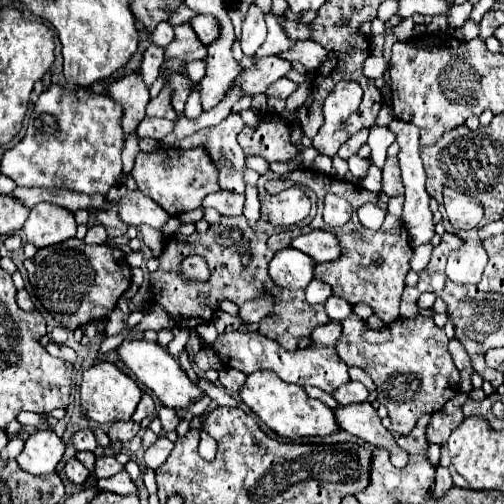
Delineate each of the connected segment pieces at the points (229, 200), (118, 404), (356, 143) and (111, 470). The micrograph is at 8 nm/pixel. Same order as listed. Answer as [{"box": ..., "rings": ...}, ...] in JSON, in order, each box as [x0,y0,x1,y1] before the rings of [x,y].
[{"box":[202,190,244,216],"rings":[[[226,190],[207,195],[202,201],[202,207],[215,208],[221,215],[240,216],[243,214],[244,194],[236,194]]]},{"box":[80,363,142,425],"rings":[[[96,363],[82,373],[82,383],[80,383],[82,415],[100,425],[130,419],[140,397],[142,397],[142,391],[138,387],[138,383],[134,379],[130,379],[128,375],[124,375],[122,371],[118,371],[112,363]]]},{"box":[338,127,370,159],"rings":[[[366,127],[366,129],[362,129],[362,131],[358,131],[356,135],[352,135],[342,147],[340,147],[340,151],[338,151],[338,155],[342,157],[342,159],[348,159],[348,157],[352,157],[352,155],[356,155],[358,153],[358,149],[366,143],[366,139],[368,139],[368,133],[370,133],[370,127]]]},{"box":[94,457,124,479],"rings":[[[100,457],[94,465],[96,477],[98,479],[106,479],[106,477],[114,477],[118,471],[122,471],[124,467],[116,461],[116,457]]]}]

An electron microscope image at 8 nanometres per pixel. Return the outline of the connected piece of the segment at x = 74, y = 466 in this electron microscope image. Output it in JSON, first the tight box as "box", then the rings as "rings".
{"box":[66,457,90,485],"rings":[[[72,457],[72,459],[66,463],[66,477],[68,477],[72,483],[80,485],[80,483],[84,483],[84,481],[88,479],[88,475],[90,475],[90,471],[88,471],[78,459]]]}

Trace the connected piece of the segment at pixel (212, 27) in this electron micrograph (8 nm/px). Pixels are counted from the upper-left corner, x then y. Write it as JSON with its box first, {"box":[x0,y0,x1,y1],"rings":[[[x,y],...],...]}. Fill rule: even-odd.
{"box":[190,15,218,45],"rings":[[[196,15],[190,25],[194,27],[198,39],[204,43],[204,45],[210,45],[214,39],[218,39],[218,21],[214,21],[214,17],[206,17],[206,15]]]}

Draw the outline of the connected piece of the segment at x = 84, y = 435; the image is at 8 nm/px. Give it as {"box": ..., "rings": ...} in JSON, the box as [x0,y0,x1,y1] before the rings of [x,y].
{"box":[72,429,98,451],"rings":[[[84,429],[84,431],[78,431],[74,437],[72,437],[72,443],[76,447],[76,451],[94,451],[98,447],[96,439],[94,439],[94,433],[90,429]]]}

